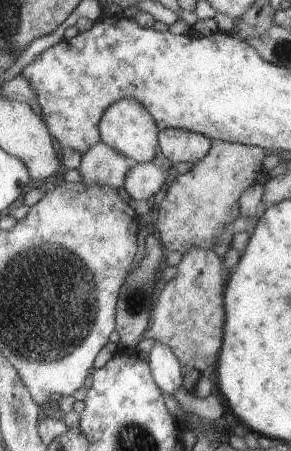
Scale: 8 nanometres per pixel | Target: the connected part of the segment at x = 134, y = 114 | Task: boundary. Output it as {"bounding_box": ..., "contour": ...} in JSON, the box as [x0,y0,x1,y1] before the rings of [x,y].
{"bounding_box":[98,98,158,163],"contour":[[[121,98],[107,106],[98,121],[99,140],[123,154],[125,158],[135,160],[135,163],[158,161],[157,125],[145,108],[135,98]]]}

